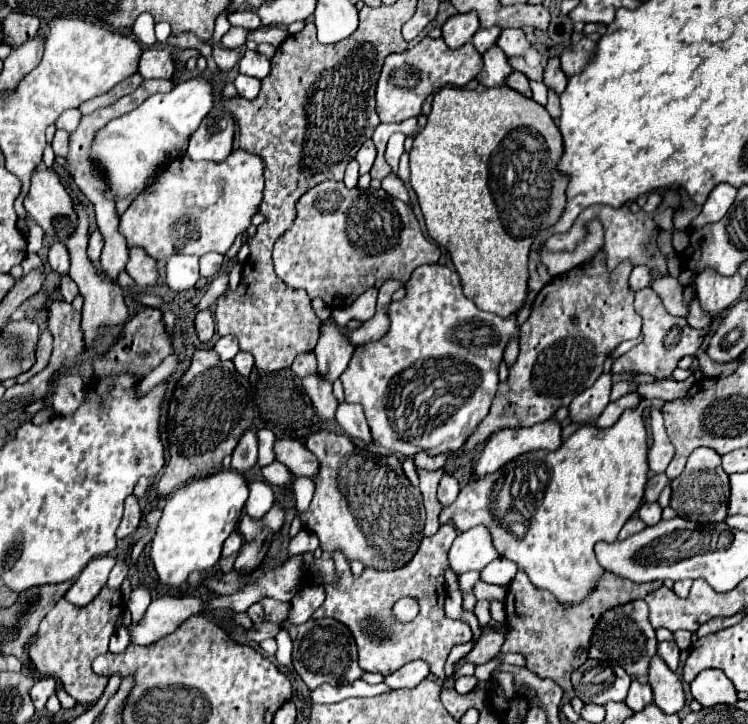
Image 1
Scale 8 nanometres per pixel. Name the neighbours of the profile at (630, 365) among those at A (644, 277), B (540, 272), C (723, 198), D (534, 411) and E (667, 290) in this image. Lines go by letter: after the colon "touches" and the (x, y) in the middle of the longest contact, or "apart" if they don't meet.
A: touches (643, 288)
B: apart
C: apart
D: touches (637, 313)
E: touches (664, 305)

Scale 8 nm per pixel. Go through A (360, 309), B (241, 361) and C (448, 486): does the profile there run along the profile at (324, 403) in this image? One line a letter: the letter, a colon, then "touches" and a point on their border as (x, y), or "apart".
A: apart
B: apart
C: apart

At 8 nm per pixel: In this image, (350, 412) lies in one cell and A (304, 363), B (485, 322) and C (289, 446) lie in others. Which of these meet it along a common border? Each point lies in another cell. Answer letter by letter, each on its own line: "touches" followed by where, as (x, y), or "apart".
A: apart
B: touches (363, 415)
C: apart

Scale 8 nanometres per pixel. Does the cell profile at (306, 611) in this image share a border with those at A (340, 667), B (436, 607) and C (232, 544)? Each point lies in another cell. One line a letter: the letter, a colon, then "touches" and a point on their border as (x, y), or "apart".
A: touches (302, 623)
B: touches (322, 603)
C: apart

